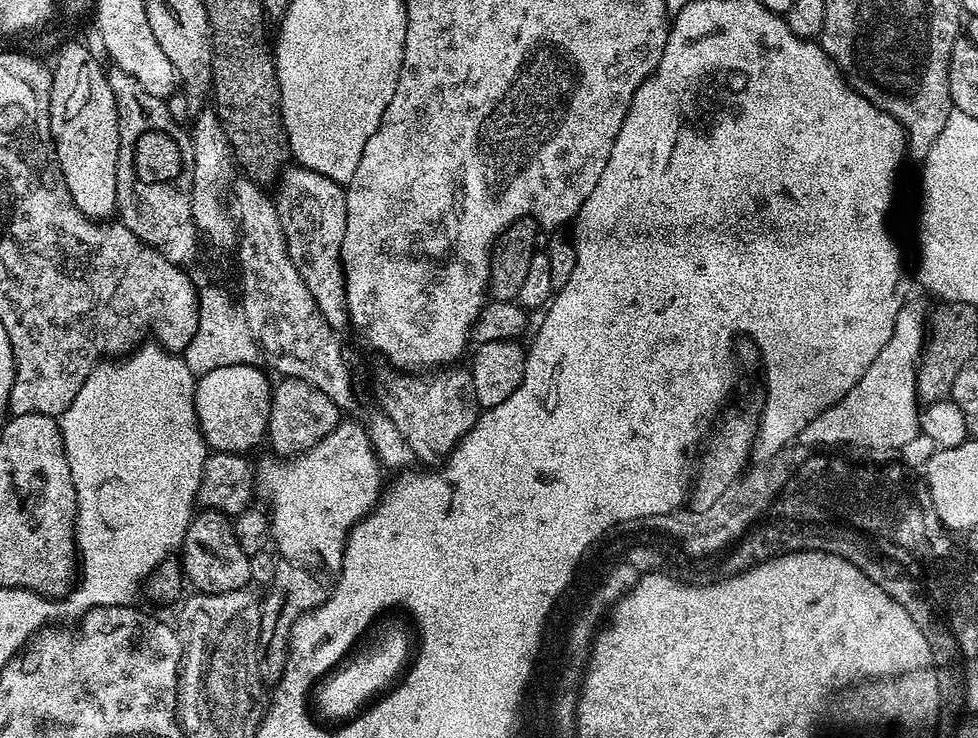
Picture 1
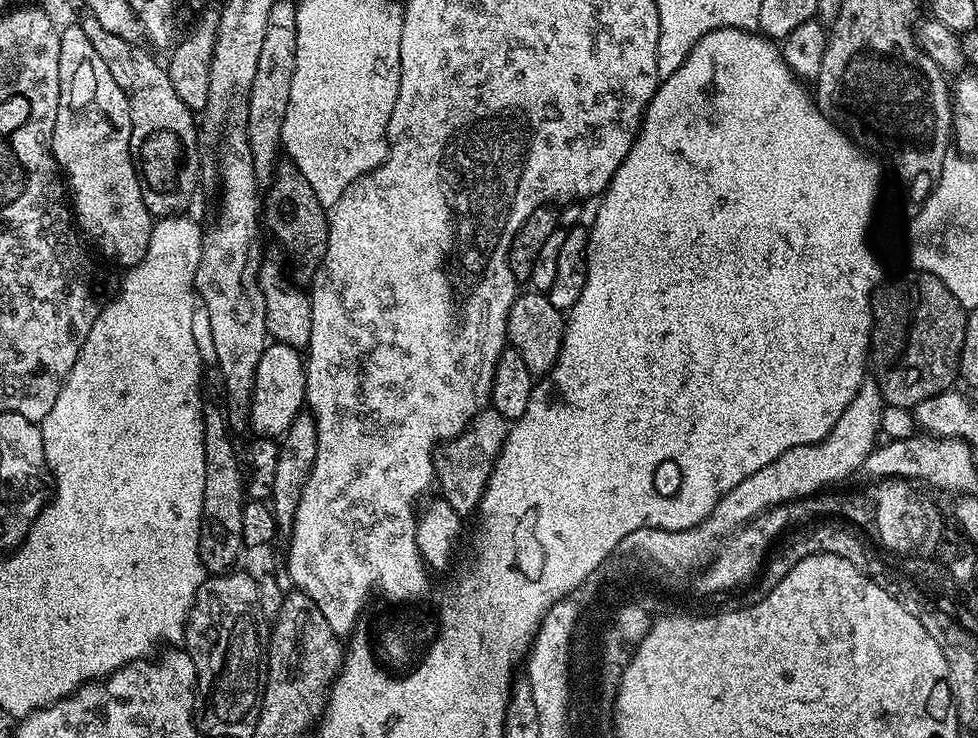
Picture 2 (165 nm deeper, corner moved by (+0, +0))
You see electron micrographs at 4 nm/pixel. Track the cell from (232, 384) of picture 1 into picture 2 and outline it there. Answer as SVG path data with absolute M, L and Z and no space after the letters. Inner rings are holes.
M272 342L265 347L262 362L258 362L252 409L248 415L251 431L256 436L279 438L294 422L306 404L306 360L301 349Z

